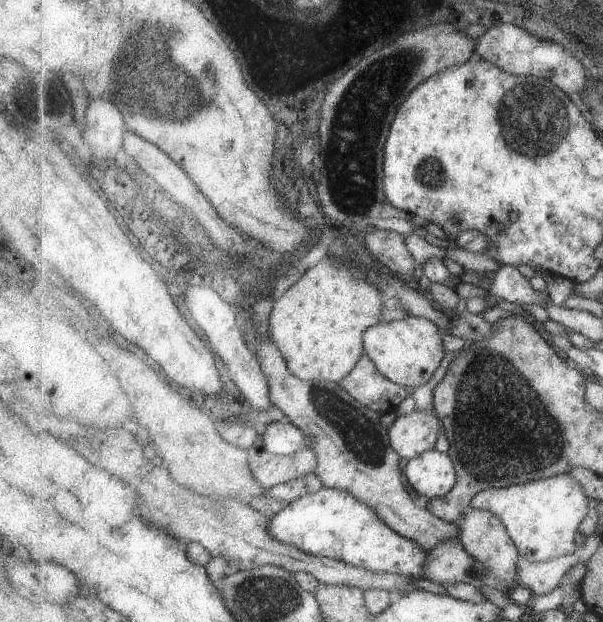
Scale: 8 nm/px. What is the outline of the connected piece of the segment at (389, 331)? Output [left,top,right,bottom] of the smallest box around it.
[364,316,445,389]

